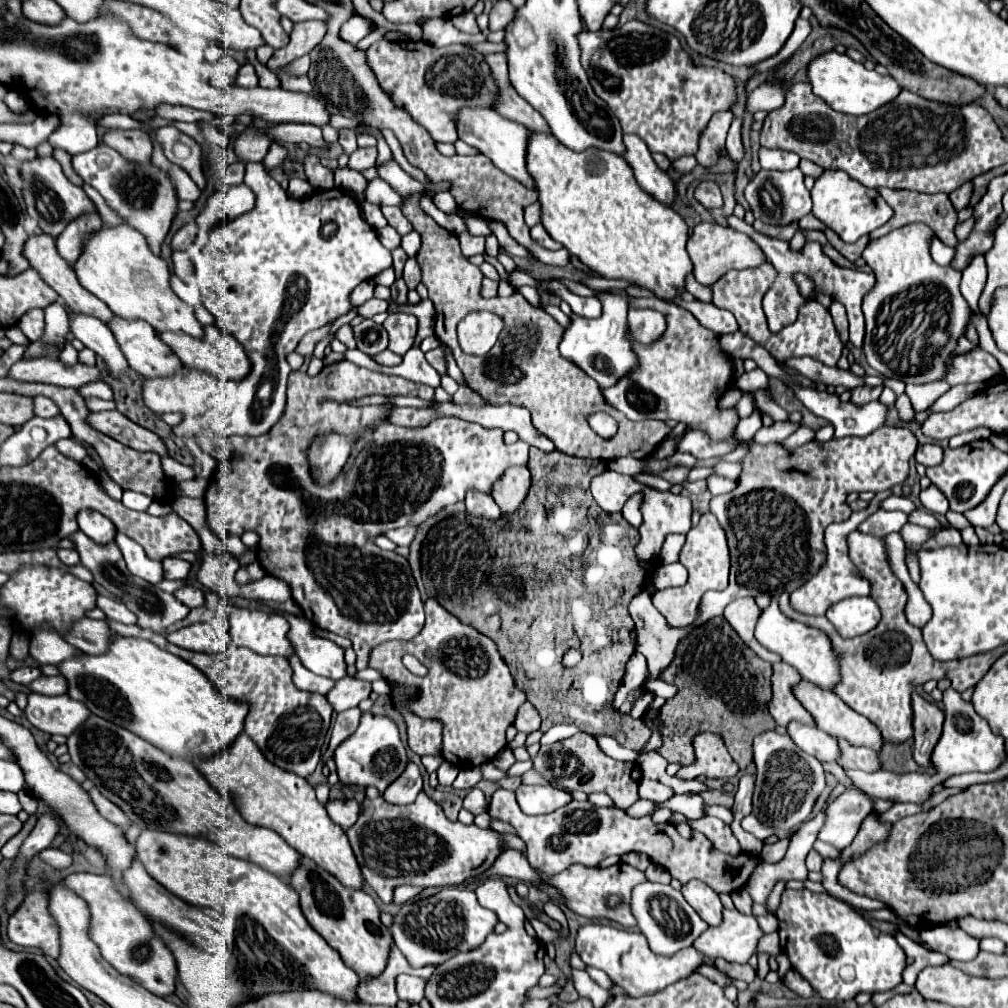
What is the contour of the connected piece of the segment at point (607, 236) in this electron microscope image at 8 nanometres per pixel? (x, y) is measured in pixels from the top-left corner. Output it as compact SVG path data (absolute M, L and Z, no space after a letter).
M531 134L527 170L535 178L539 202L543 206L541 220L553 240L561 242L573 256L577 256L587 268L603 278L625 280L637 288L653 292L659 300L665 302L681 298L681 294L685 292L687 276L693 274L693 264L685 250L689 228L675 210L663 206L641 190L641 186L633 178L633 170L629 170L629 164L625 164L621 156L595 148L573 152L567 146L561 146L561 142L557 142L557 138L553 136Z

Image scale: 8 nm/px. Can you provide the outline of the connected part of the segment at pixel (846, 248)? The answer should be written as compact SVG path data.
M825 230L825 234L827 234L827 240L829 240L837 250L841 250L841 254L843 254L845 258L849 258L851 262L855 262L857 258L861 258L865 246L869 244L869 236L861 236L857 242L845 244L845 242L841 242L841 240L837 238L837 234L833 234L833 230Z

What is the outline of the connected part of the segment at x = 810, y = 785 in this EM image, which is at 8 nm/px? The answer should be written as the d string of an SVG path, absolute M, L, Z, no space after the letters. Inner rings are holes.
M765 732L753 742L753 760L757 766L753 790L753 814L777 834L787 834L807 822L821 792L825 790L825 770L819 760L797 750L789 736Z

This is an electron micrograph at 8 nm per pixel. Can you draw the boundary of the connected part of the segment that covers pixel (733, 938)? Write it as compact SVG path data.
M723 910L721 926L707 928L693 946L707 958L725 958L727 962L747 964L757 952L757 940L763 932L757 926L755 916L745 916L737 910Z

